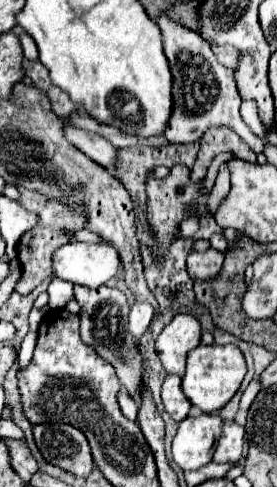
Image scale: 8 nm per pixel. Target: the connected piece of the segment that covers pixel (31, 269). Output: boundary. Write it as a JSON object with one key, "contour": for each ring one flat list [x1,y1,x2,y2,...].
{"contour":[[18,187,18,191,22,193,20,205,26,207,28,211,36,211,40,217,40,223,36,225,36,229,24,233,18,241,18,247,16,247,18,259,22,263,22,277,16,283,16,287,20,289,20,293,30,293,46,277,52,277,52,251,58,249,60,245,68,243,66,233,74,233,74,231,82,229,86,225,86,219,84,219,84,211,76,211,76,207,66,207,62,203,50,203,44,195,34,193,34,191,26,191,20,187]]}

